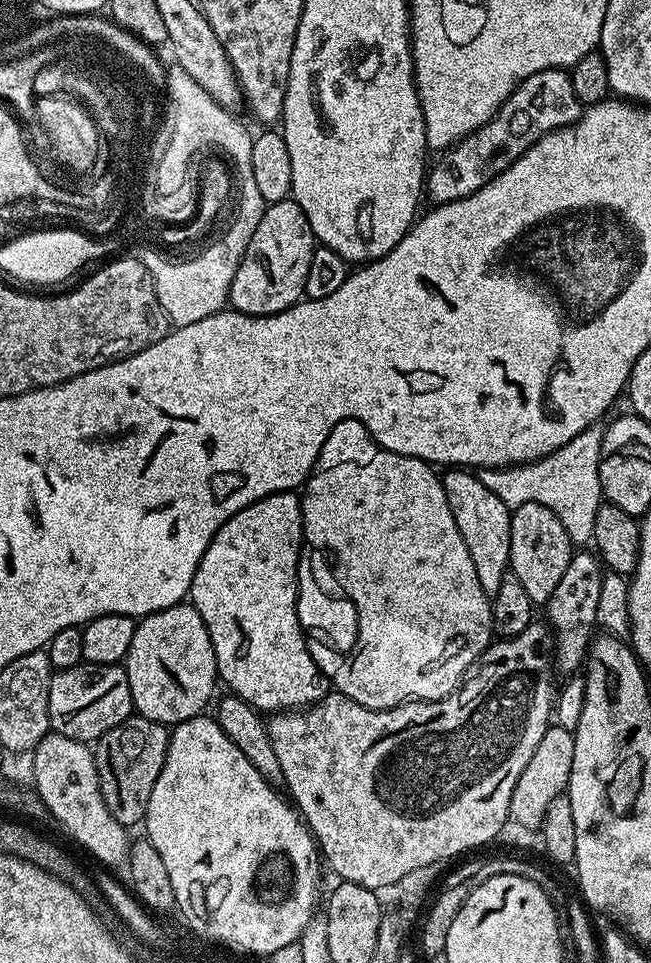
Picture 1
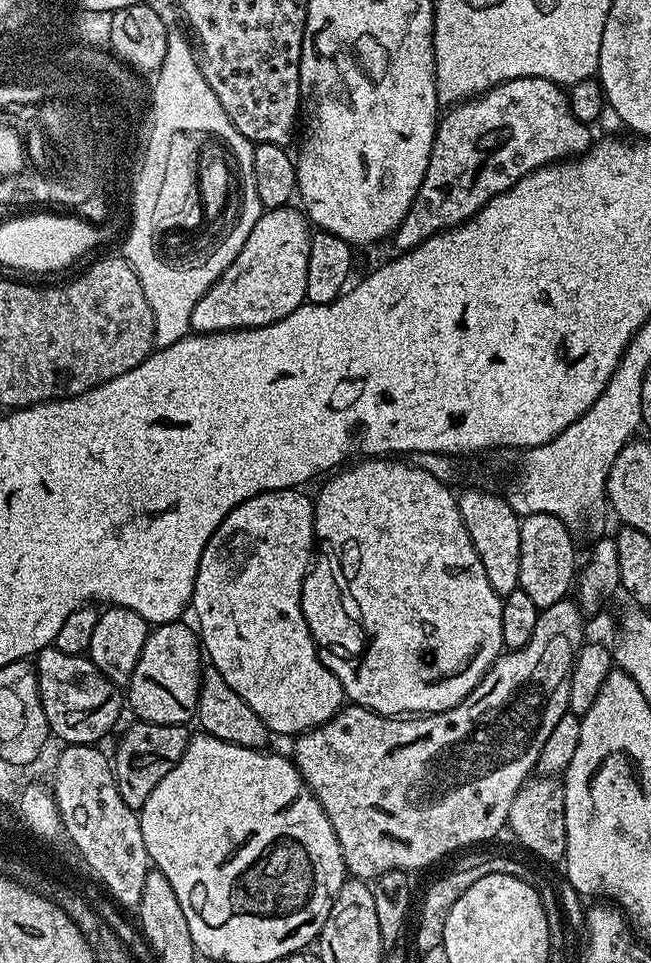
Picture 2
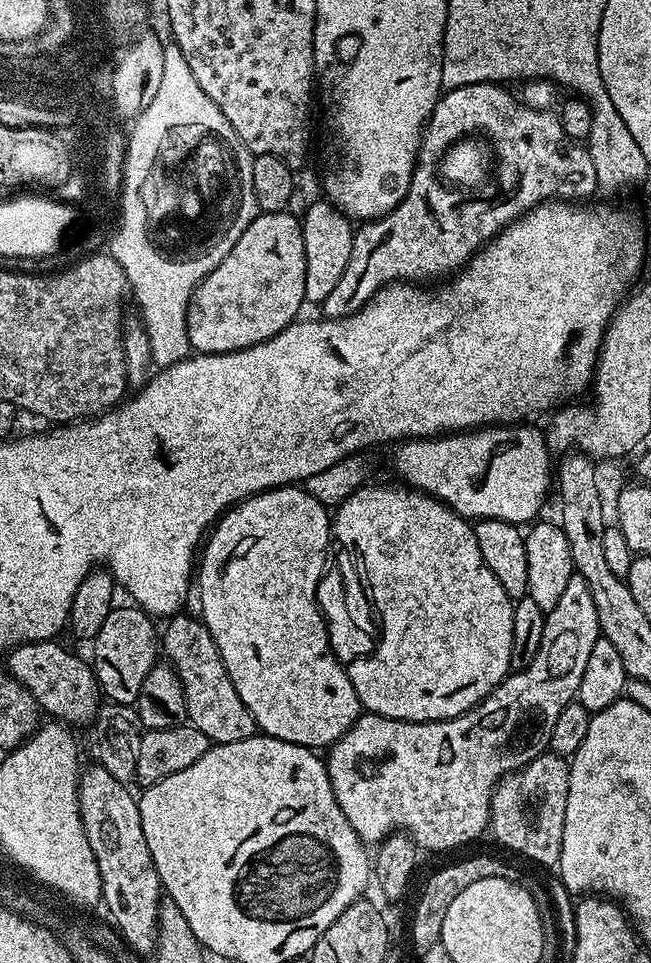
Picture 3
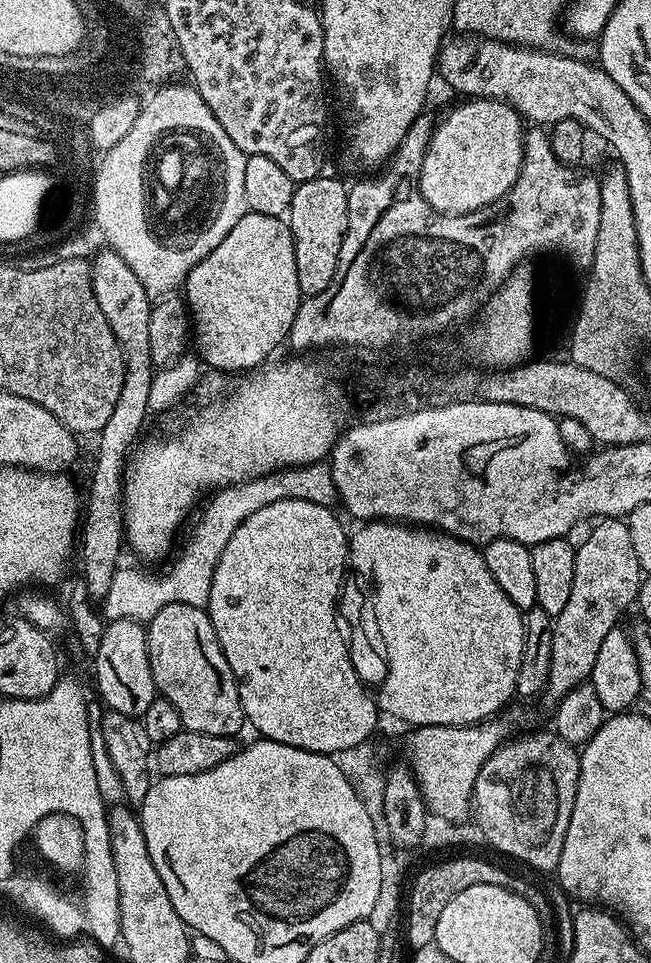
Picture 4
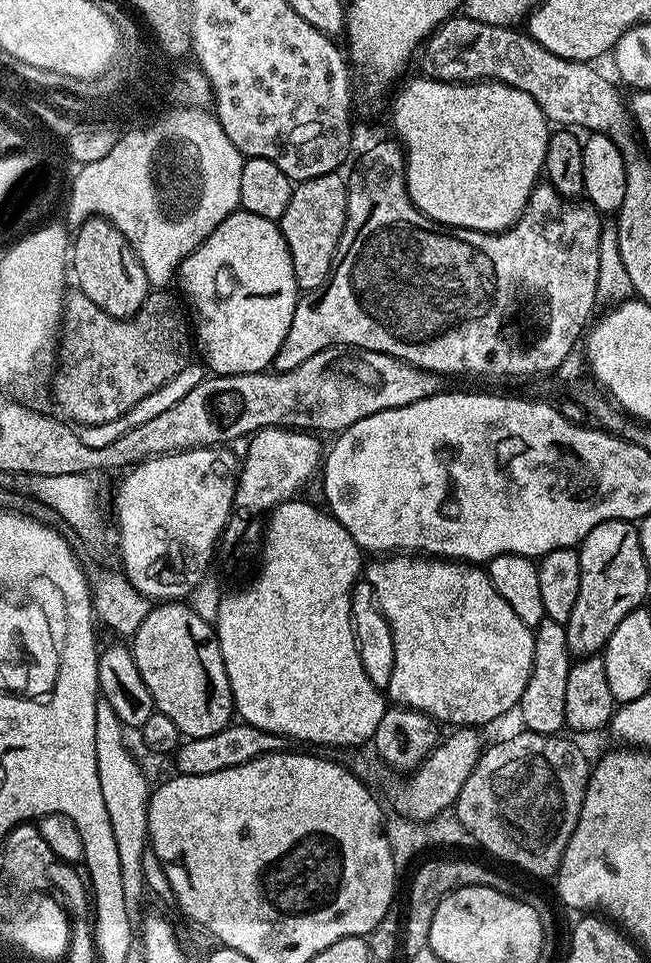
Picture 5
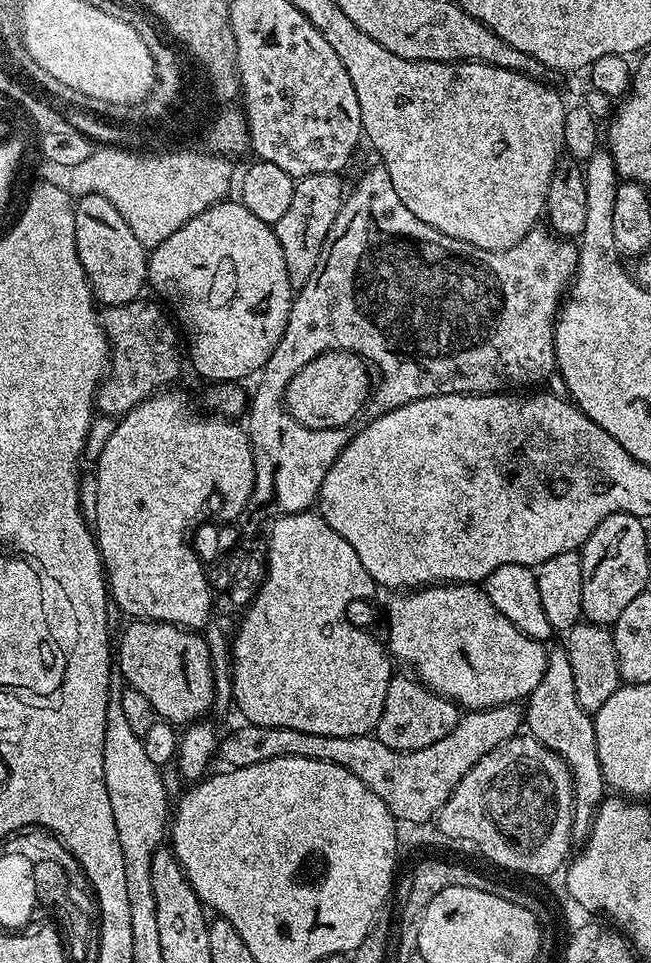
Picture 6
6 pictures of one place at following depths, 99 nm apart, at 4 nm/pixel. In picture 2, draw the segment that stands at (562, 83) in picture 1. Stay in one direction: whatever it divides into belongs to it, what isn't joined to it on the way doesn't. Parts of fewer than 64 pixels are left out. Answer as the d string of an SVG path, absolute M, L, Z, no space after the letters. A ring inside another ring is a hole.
M519 76L504 84L494 84L489 92L484 92L467 102L449 107L448 112L439 117L436 137L430 150L426 174L422 186L418 186L414 202L402 218L394 233L397 249L417 248L424 240L431 240L434 234L455 228L458 224L472 219L490 198L502 194L517 180L528 176L534 170L555 165L561 160L579 157L589 151L594 142L589 125L578 122L568 105L565 89L557 81L533 76Z

